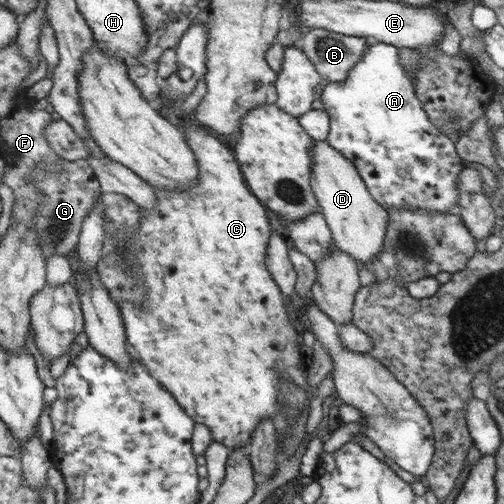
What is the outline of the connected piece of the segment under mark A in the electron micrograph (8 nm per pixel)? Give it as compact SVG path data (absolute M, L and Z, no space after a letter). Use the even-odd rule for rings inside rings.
M371 41L365 56L348 72L346 80L321 86L318 98L329 114L328 144L354 162L370 195L384 208L457 214L456 206L460 200L458 174L467 163L458 155L455 140L430 123L416 96L413 81L399 64L398 51L396 46Z

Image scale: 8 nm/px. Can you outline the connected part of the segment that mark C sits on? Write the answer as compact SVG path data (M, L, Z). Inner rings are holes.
M176 119L180 128L188 138L188 143L193 147L194 154L197 155L197 161L200 163L201 174L198 176L198 182L194 188L190 190L164 190L164 188L156 188L158 205L154 210L141 210L141 228L136 234L126 238L117 237L118 255L122 255L124 263L126 263L126 273L133 274L137 278L137 284L144 285L146 289L145 302L142 304L132 304L132 302L118 302L120 315L122 315L122 323L126 329L126 340L133 350L134 354L145 365L145 368L153 375L173 395L174 399L181 403L186 410L186 414L190 416L198 424L206 425L210 428L213 440L231 448L233 451L238 447L246 448L247 441L253 438L256 426L261 424L261 420L270 419L276 421L276 418L283 412L283 396L280 395L278 384L282 380L288 380L300 388L306 386L307 379L304 378L304 372L300 369L300 349L301 331L290 320L286 308L284 308L284 296L272 278L272 273L268 265L266 265L266 250L268 250L268 242L273 233L270 229L270 223L266 216L266 208L264 204L258 202L257 195L252 196L252 192L248 190L249 186L244 184L241 168L238 168L232 152L218 140L212 136L212 132L201 126L200 123L192 123L187 119Z

